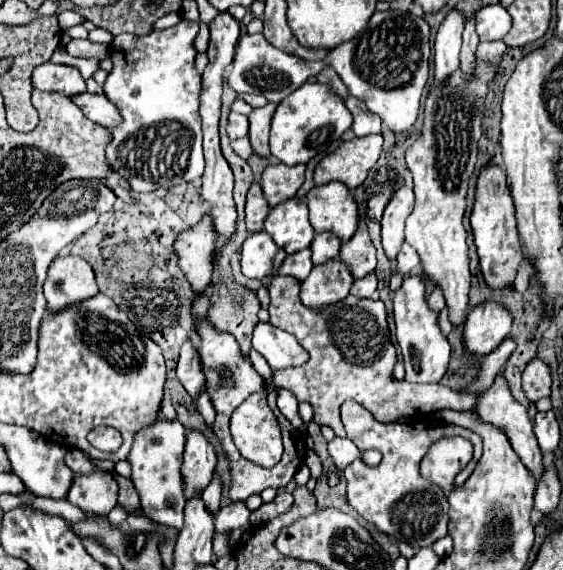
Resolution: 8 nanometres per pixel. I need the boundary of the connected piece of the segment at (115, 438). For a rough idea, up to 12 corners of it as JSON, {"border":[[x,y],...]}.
{"border":[[96,427],[88,433],[92,447],[116,451],[122,437],[112,427]]}

